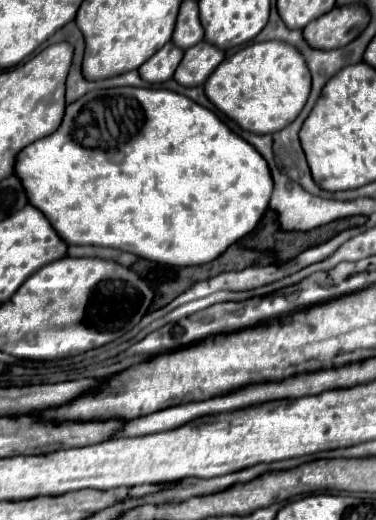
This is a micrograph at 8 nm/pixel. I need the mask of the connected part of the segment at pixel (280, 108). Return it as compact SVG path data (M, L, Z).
M258 42L250 44L242 50L238 50L234 56L226 58L206 80L204 84L208 100L224 112L230 120L234 120L244 130L256 132L256 134L274 134L286 128L290 122L296 120L296 116L302 112L308 94L310 94L310 72L306 72L306 60L302 60L300 52L296 48L290 48L282 42Z

